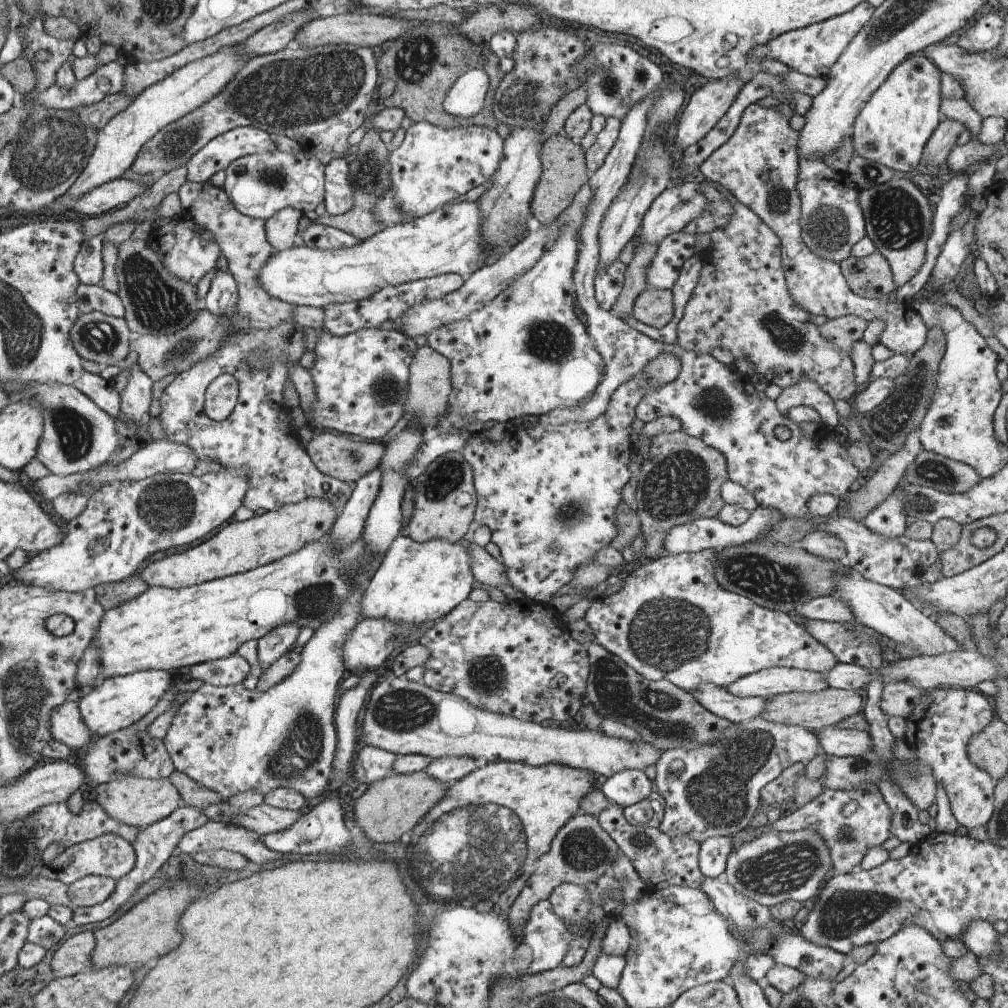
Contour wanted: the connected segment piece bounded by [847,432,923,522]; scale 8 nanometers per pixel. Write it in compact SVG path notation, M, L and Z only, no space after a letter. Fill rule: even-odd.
M919 432L908 434L902 448L899 448L898 452L892 454L890 458L879 463L880 468L877 469L877 473L852 494L849 500L851 509L847 516L858 522L863 521L896 490L904 471L922 451Z

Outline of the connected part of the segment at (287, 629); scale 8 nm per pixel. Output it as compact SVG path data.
M286 622L277 629L270 630L265 637L257 640L258 660L262 667L274 664L280 656L286 654L300 634L300 624Z

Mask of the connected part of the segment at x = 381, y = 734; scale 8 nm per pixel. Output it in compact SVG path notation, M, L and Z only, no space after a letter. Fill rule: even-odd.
M391 674L384 678L378 686L374 686L368 708L366 708L363 730L363 745L370 745L379 749L394 752L396 755L422 754L437 759L446 756L468 756L482 763L485 762L524 762L528 766L542 766L544 764L564 764L582 770L590 770L597 776L614 776L626 769L645 770L648 766L656 765L661 758L660 750L642 739L626 740L610 738L606 734L585 729L566 730L556 726L542 726L540 723L526 722L519 718L512 718L503 714L491 713L472 706L466 699L458 695L443 693L426 686L424 682L417 683L406 678L405 674L397 677Z

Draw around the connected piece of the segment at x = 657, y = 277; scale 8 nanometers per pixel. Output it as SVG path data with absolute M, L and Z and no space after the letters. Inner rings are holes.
M684 231L664 238L658 245L654 260L648 266L645 276L647 286L658 290L672 289L686 259L695 255L694 244L696 236Z

